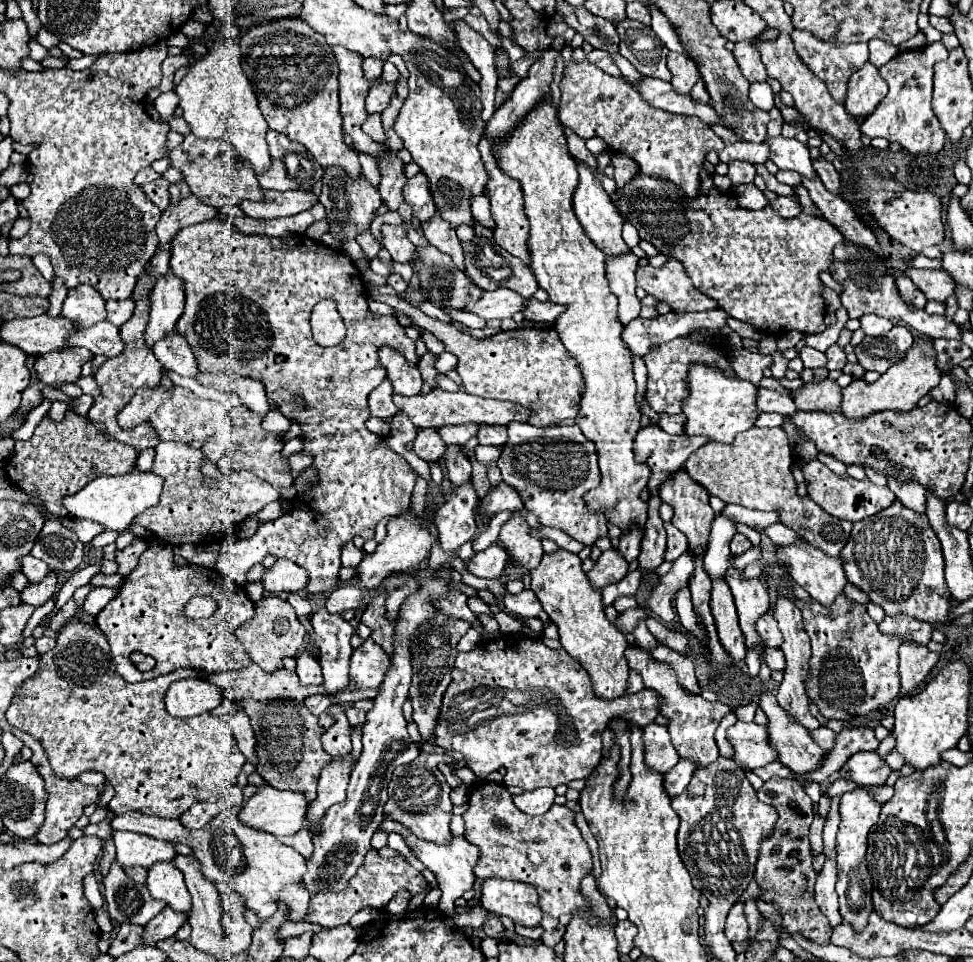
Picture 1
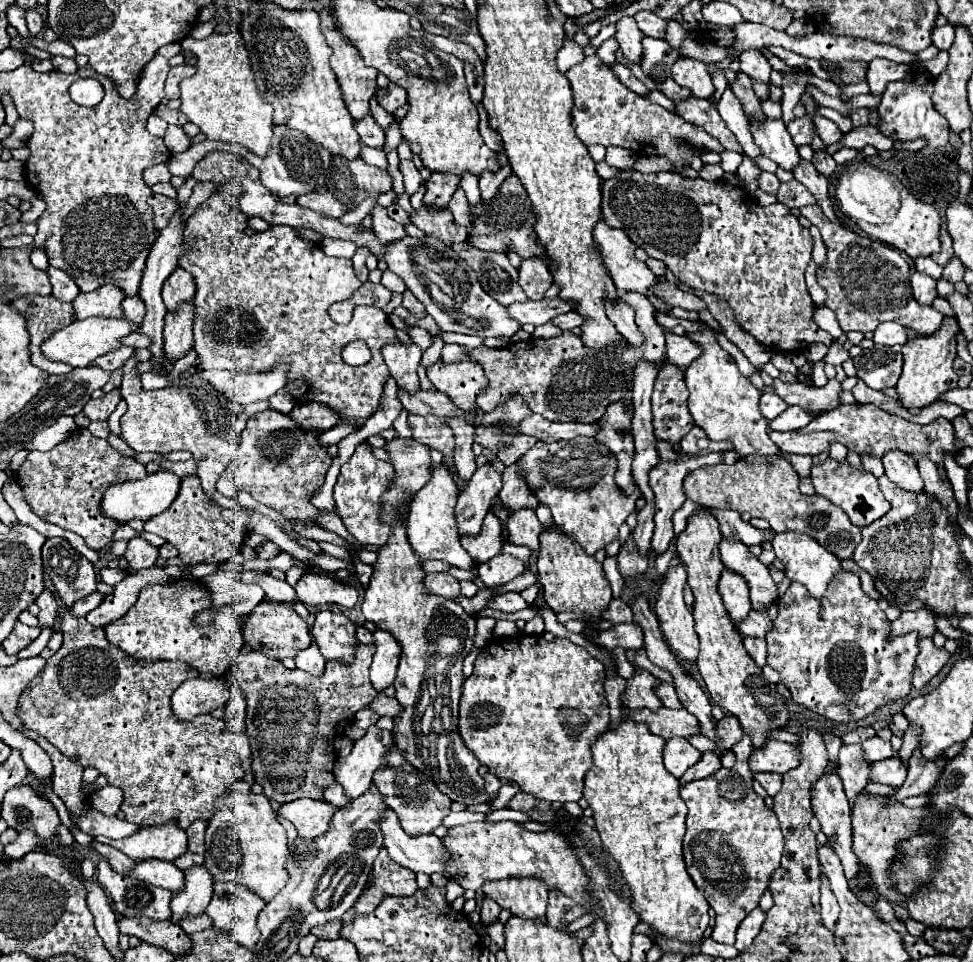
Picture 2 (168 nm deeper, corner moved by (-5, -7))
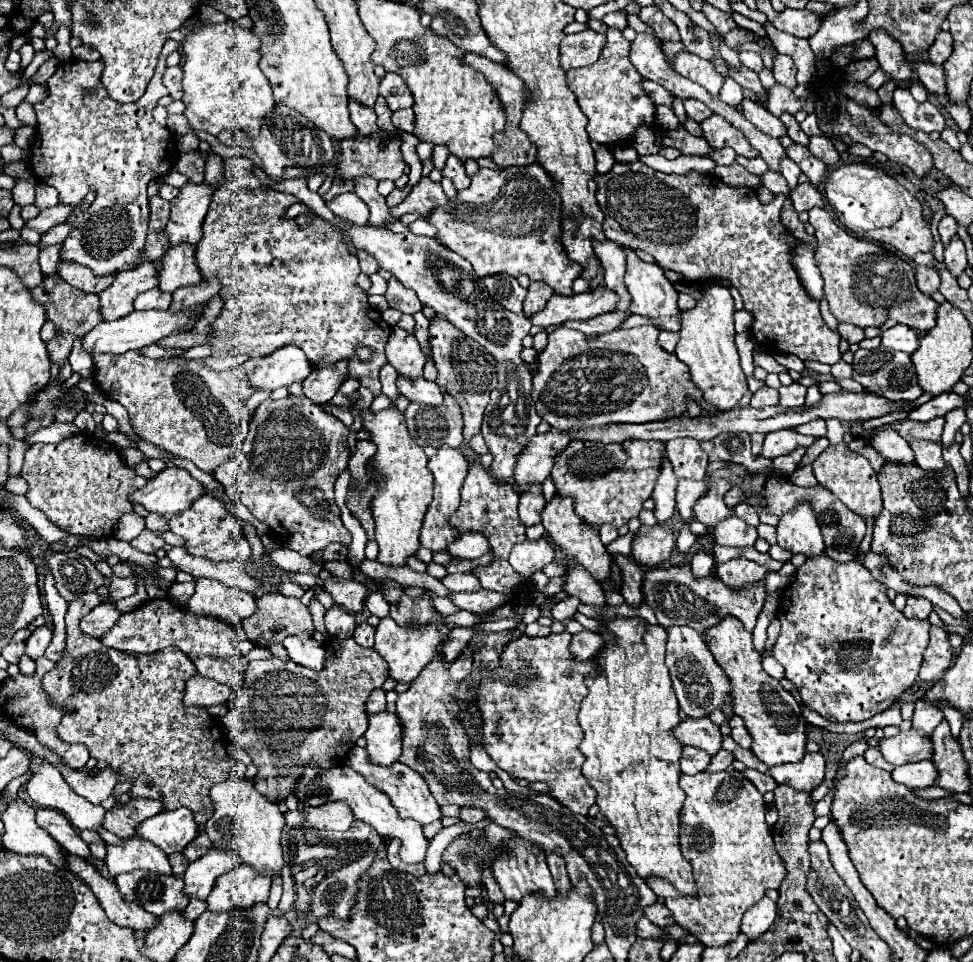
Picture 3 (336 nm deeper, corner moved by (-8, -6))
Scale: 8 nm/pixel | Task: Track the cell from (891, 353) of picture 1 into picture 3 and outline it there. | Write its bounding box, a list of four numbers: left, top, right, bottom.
[852,348,922,402]

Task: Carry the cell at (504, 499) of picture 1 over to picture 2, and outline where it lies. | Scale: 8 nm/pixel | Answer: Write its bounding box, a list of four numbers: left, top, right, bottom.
[499,465,539,511]

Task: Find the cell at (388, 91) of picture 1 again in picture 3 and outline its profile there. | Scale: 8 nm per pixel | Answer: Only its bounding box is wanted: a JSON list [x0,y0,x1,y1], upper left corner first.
[380,72,414,110]

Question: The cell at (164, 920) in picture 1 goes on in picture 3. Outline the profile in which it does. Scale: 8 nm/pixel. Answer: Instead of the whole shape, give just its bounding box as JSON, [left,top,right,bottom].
[184,848,242,900]

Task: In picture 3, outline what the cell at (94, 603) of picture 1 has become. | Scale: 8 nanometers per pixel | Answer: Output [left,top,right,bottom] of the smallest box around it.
[80,604,120,638]

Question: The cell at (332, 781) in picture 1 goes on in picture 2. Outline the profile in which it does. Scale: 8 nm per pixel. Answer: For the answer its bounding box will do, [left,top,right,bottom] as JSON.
[333,725,391,801]

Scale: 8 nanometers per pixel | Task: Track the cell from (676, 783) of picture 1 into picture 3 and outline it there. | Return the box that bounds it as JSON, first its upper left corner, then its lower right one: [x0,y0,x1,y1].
[706,750,734,772]

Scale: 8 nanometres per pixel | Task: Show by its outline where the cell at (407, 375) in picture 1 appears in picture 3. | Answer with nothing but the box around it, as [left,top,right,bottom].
[386,326,426,378]

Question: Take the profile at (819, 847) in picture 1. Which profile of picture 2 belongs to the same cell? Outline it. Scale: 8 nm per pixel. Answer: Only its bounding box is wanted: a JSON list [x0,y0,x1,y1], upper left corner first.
[821,873,839,931]

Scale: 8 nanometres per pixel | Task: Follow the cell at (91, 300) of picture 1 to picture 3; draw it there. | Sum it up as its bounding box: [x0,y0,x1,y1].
[98,262,158,320]

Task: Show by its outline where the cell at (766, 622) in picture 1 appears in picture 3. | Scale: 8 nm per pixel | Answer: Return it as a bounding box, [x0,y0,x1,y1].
[642,562,766,634]

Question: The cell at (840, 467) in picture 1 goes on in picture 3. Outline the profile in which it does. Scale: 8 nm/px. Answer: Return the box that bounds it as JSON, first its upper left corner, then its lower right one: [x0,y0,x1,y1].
[826,420,844,444]

